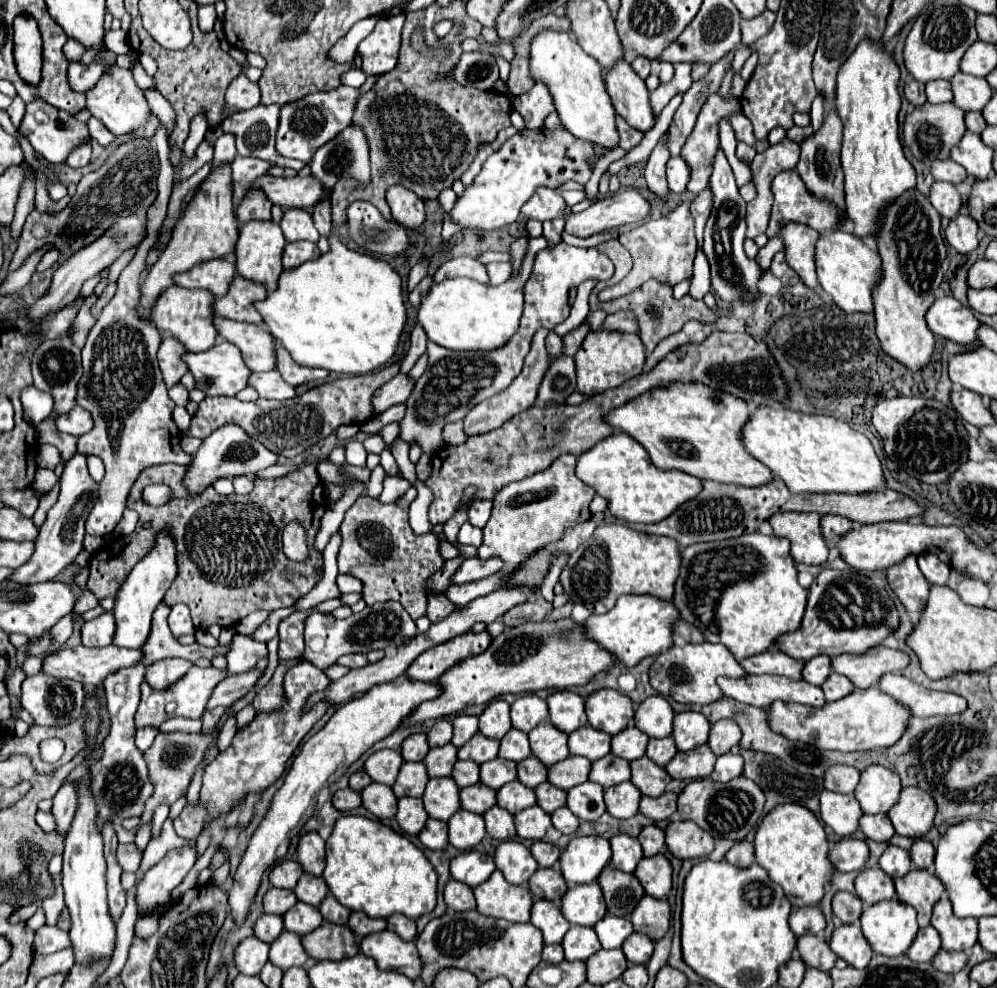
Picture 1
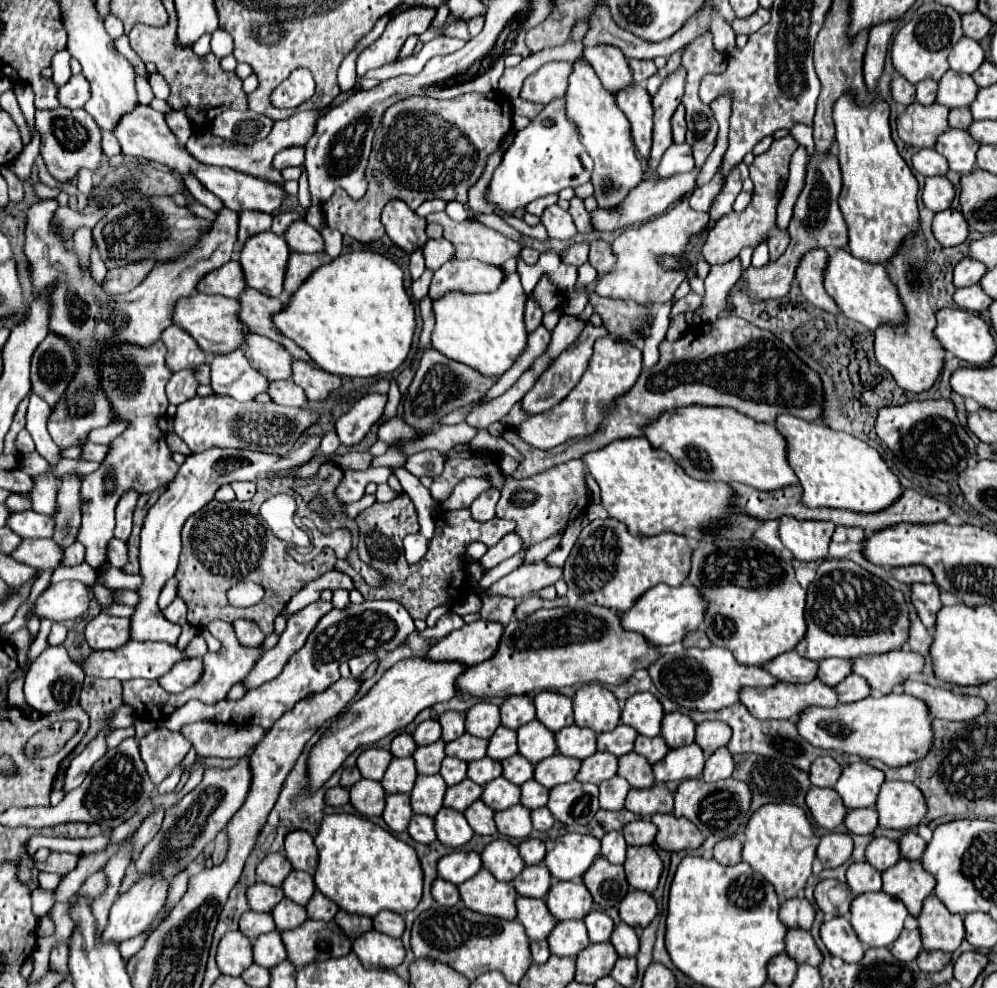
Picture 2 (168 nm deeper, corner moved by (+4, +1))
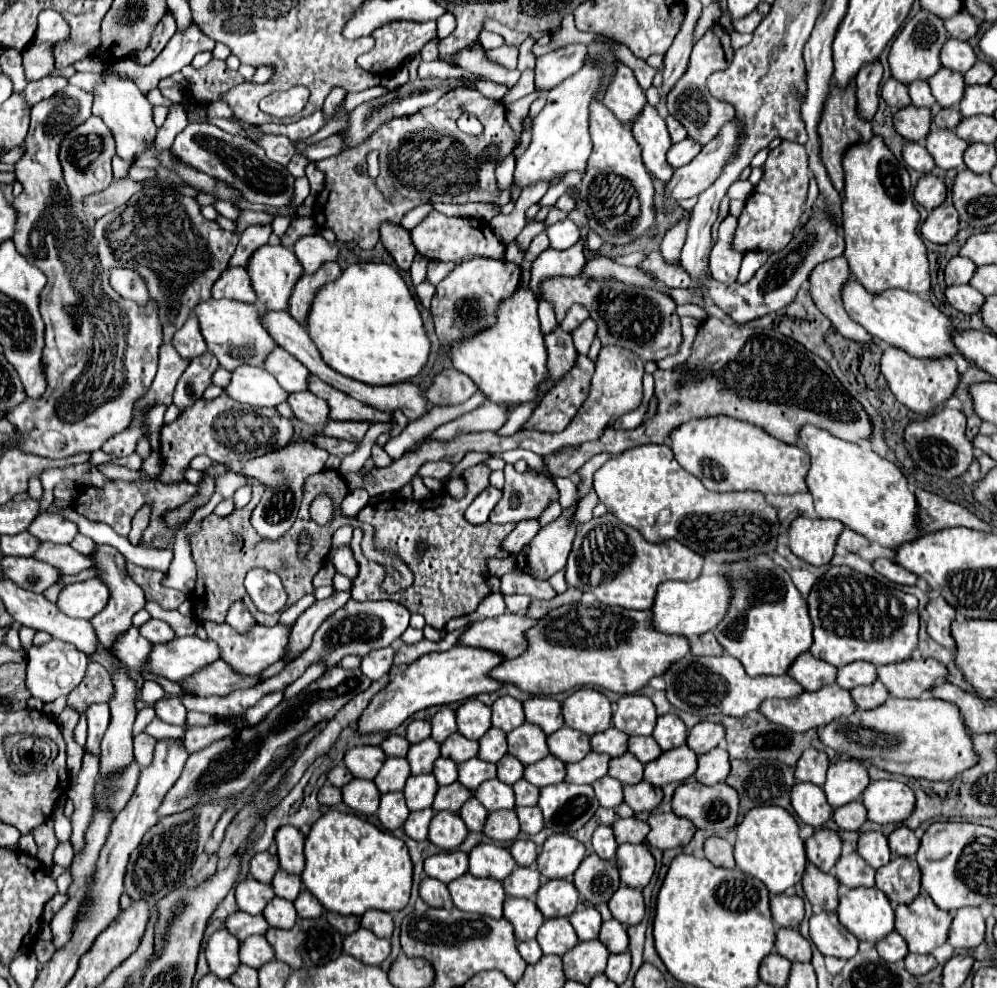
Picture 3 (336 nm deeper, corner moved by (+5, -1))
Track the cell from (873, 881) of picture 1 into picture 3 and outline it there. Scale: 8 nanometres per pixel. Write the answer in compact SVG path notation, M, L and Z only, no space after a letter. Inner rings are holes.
M852 852L848 856L842 856L836 862L836 878L846 888L874 886L874 874L876 874L876 870L872 866L868 866L860 858L860 854L856 854L856 852Z

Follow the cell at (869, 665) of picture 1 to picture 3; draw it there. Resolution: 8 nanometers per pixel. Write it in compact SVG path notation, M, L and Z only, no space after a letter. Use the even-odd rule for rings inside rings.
M908 658L876 668L878 680L896 698L920 698L934 686L936 678L946 676L946 666L934 658Z

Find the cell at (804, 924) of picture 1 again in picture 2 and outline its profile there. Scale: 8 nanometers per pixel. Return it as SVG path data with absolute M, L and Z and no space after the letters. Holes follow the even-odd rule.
M803 896L789 898L789 900L785 900L781 904L779 920L787 928L803 928L803 930L809 930L811 924L813 924L813 918L815 918L815 910L809 904L809 900L803 898Z

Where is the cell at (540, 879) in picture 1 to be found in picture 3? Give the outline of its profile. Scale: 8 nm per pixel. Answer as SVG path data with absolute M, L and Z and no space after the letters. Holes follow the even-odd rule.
M518 866L504 880L504 892L514 898L534 898L540 886L542 886L542 878L534 866L528 866L528 868Z

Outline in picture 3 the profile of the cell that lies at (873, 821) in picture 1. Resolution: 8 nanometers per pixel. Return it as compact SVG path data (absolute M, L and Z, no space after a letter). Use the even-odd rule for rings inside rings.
M852 802L834 810L834 822L842 830L860 830L866 822L866 808L862 802Z

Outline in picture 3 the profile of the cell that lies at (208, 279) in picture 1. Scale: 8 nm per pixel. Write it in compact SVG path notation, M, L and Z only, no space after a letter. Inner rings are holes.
M228 266L212 286L212 298L230 298L238 302L256 302L246 268Z

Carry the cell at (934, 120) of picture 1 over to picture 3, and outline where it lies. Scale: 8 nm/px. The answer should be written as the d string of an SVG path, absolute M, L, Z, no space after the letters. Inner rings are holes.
M910 104L894 114L894 128L904 140L922 144L932 128L932 110Z

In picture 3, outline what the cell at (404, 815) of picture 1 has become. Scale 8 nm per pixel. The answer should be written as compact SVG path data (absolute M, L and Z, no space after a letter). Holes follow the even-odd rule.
M388 792L382 796L380 808L378 808L378 818L386 830L396 830L396 828L404 826L408 814L410 814L410 810L404 802L402 792Z

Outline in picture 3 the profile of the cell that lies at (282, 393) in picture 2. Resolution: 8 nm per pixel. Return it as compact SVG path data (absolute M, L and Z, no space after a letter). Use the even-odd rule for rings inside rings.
M308 390L292 392L288 396L288 404L292 408L292 414L306 424L316 426L316 424L326 424L328 420L328 404Z

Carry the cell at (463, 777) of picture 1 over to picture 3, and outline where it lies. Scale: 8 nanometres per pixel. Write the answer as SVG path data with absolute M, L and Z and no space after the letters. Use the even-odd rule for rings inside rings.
M438 758L434 764L434 772L432 772L438 780L440 786L448 786L452 782L458 780L458 764L448 760L448 758Z

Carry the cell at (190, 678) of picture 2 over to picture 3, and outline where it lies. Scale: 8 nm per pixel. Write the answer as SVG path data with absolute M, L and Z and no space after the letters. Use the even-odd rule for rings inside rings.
M216 660L212 666L204 666L204 670L180 682L184 682L184 690L194 696L224 696L238 688L250 688L256 684L256 680L256 676L238 676L226 662Z

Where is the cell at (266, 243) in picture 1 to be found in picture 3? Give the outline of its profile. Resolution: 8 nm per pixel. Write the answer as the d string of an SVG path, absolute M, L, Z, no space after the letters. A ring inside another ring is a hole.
M266 244L256 250L246 266L258 304L266 310L286 310L296 280L304 274L298 258L284 246Z

